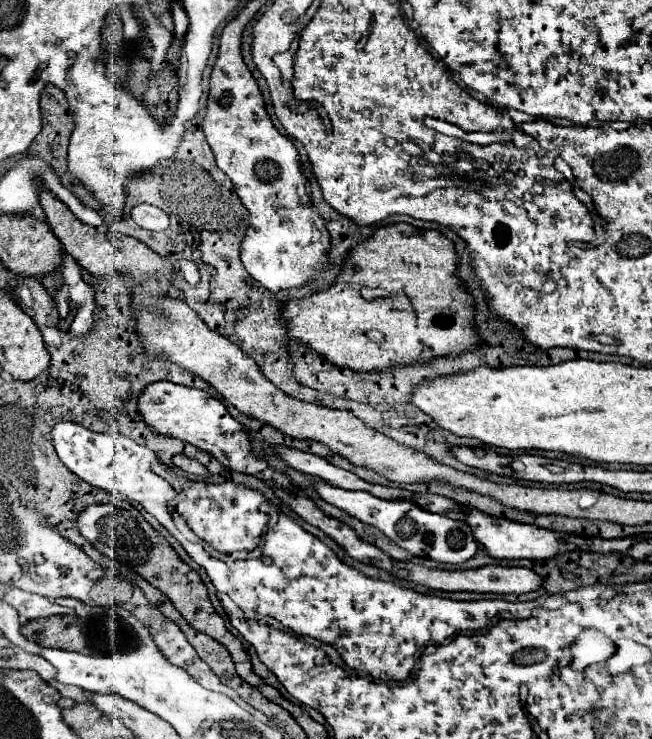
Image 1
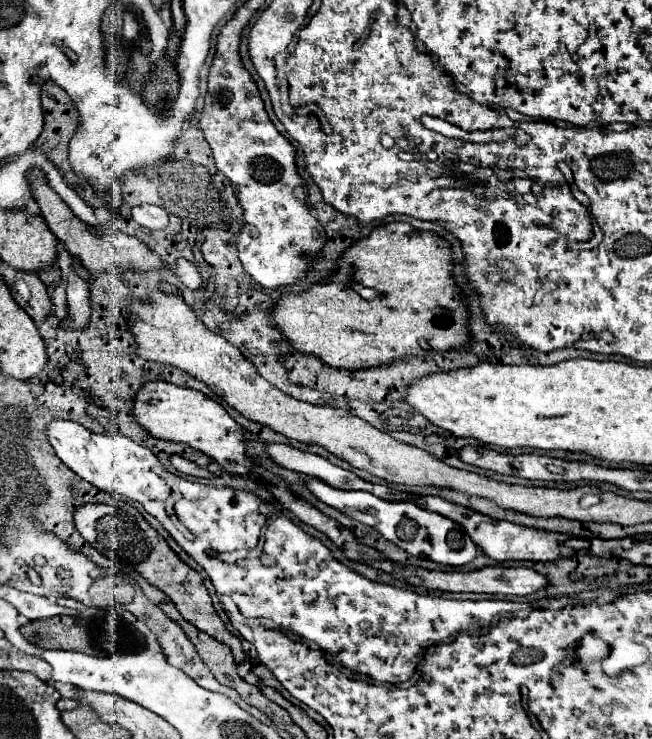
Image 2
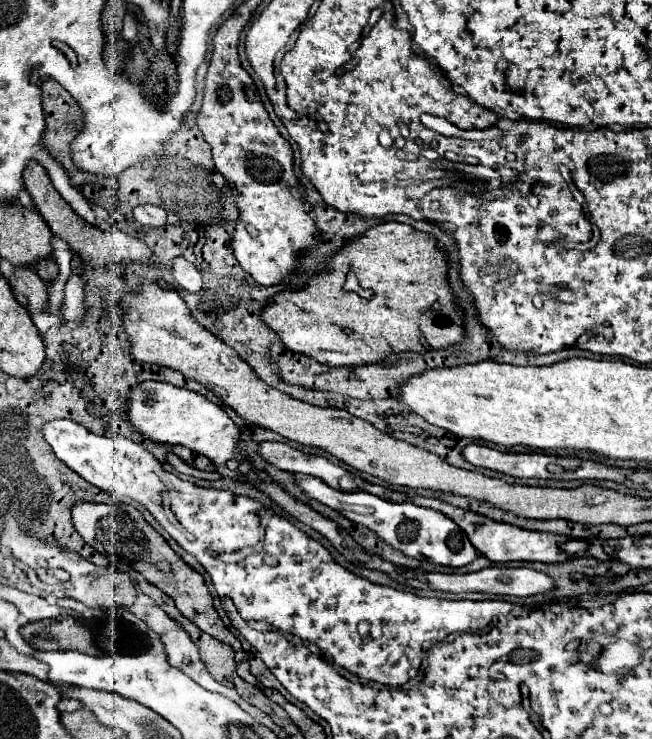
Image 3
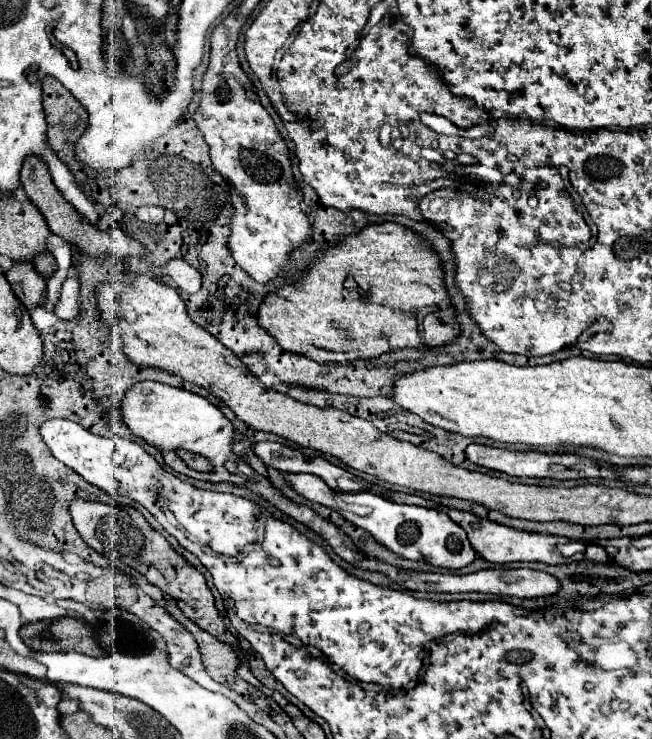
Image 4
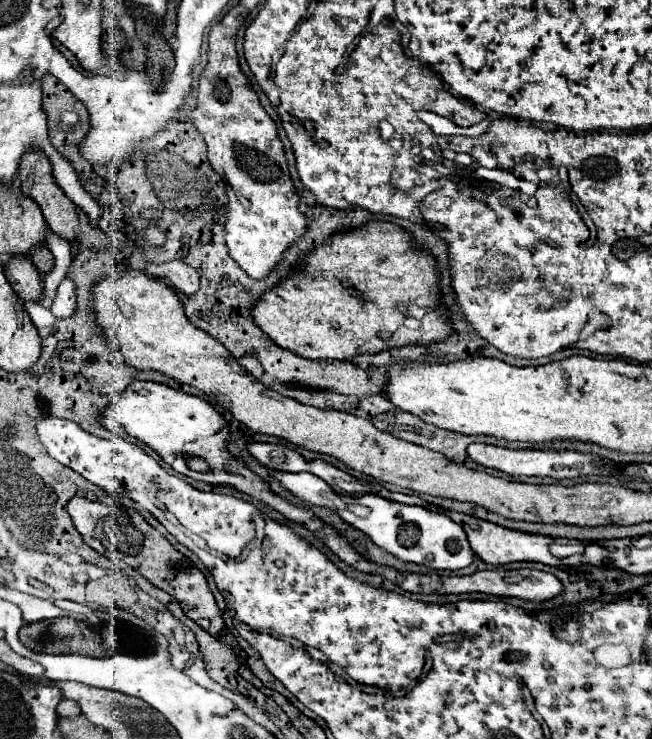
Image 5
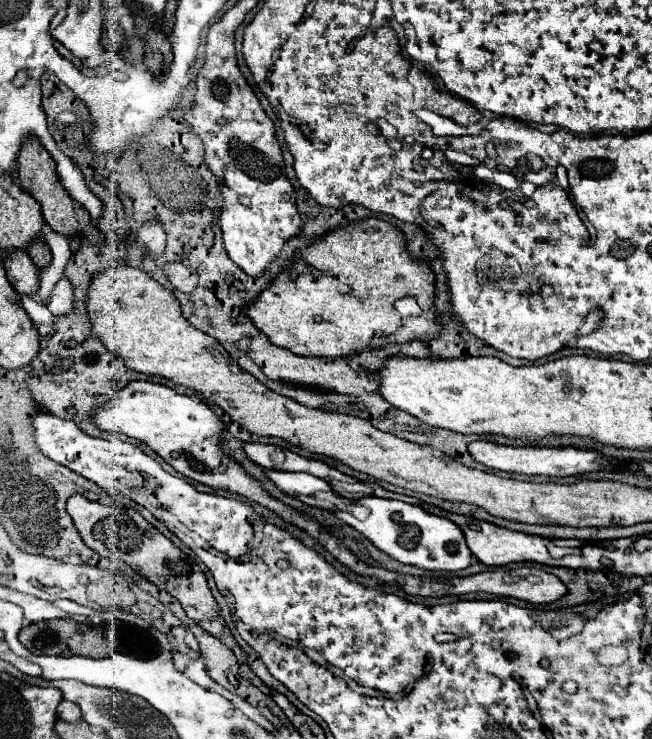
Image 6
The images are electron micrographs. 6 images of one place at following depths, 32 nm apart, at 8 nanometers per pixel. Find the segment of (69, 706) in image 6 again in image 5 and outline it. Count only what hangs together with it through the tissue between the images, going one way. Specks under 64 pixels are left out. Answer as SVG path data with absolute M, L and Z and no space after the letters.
M62 698L58 704L58 714L60 716L78 716L80 714L80 706L68 698Z

